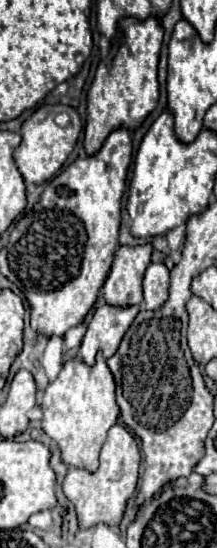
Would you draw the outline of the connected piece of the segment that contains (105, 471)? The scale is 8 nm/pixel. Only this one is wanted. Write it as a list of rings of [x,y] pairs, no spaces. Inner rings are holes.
[[[116,423],[108,431],[108,439],[100,451],[98,471],[88,473],[84,469],[70,469],[66,479],[64,479],[64,495],[76,507],[80,529],[90,529],[90,527],[96,527],[100,523],[112,527],[112,525],[118,525],[122,521],[122,515],[126,511],[126,503],[136,491],[138,467],[140,467],[138,443],[134,441],[130,431],[122,423]]]

